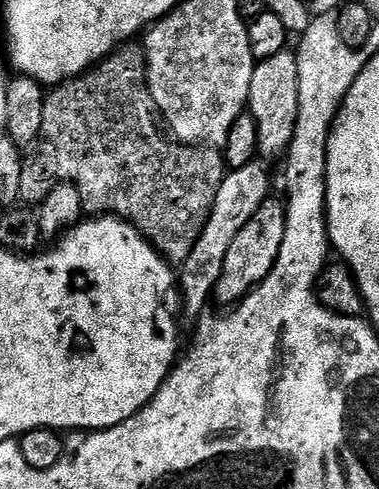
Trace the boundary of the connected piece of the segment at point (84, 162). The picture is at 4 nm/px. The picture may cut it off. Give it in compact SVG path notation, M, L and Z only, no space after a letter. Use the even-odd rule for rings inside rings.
M129 42L117 48L112 55L106 57L105 60L101 60L99 64L88 69L84 75L55 85L45 95L44 109L42 110L42 134L40 139L32 145L30 151L25 155L24 165L22 166L21 201L28 206L39 206L46 198L46 194L50 194L50 190L54 190L54 186L58 186L62 182L73 184L82 198L85 213L91 214L93 217L109 215L125 220L128 224L134 225L144 235L145 240L168 261L169 265L179 266L184 264L186 258L190 258L190 250L194 250L194 242L198 242L198 238L210 218L212 207L214 206L214 198L218 198L218 186L222 186L226 175L226 165L223 155L217 149L173 142L165 135L162 128L162 133L160 133L159 127L161 128L161 125L158 123L156 103L152 101L152 95L148 89L148 67L146 66L143 47L139 43Z

